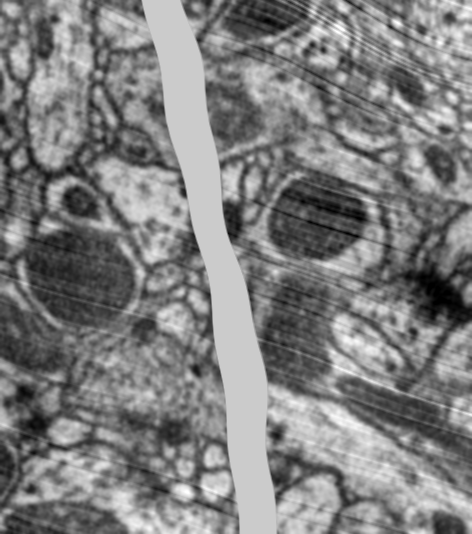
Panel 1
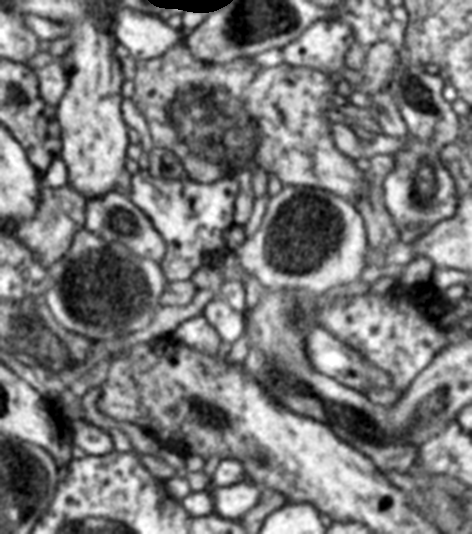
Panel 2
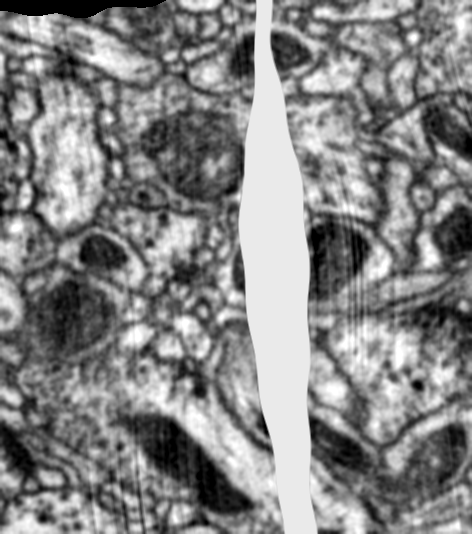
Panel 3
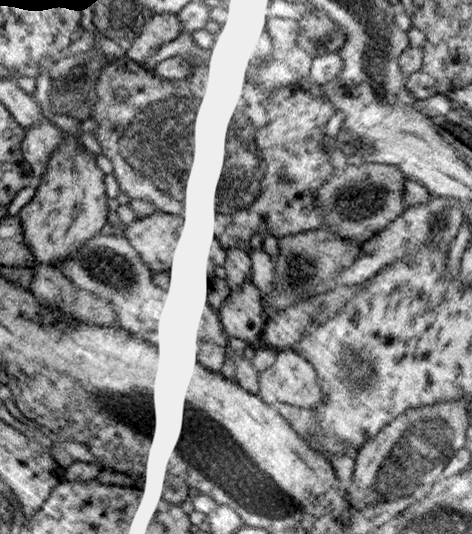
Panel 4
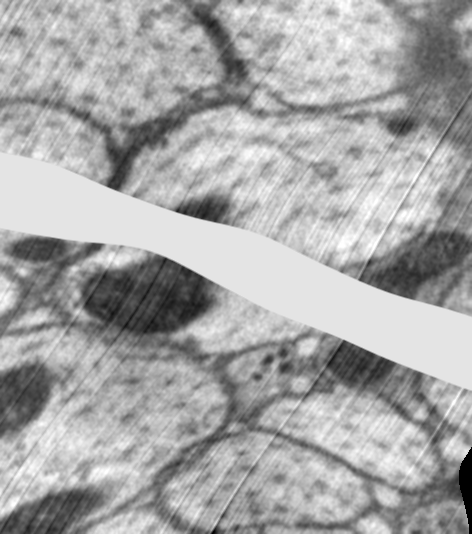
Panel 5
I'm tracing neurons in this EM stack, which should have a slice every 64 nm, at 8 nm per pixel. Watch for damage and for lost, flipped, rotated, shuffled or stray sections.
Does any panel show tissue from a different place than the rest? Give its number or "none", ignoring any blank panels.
5

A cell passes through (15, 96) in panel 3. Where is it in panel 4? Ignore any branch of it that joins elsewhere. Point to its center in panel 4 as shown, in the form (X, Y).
(41, 139)

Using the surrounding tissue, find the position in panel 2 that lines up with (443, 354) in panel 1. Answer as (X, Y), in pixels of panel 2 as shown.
(435, 374)

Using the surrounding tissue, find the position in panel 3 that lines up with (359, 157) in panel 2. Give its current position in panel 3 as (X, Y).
(394, 190)

